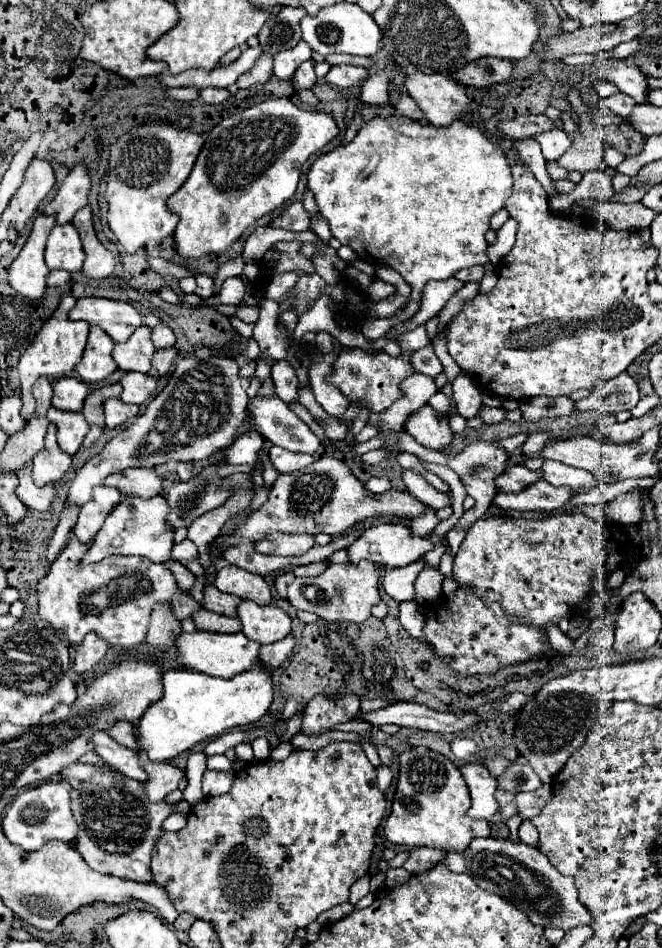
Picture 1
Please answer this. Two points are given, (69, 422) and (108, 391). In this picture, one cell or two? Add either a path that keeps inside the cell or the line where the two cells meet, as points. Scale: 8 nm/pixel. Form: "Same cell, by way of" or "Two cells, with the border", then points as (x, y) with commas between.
Two cells, with the border (81, 412), (85, 416), (87, 423), (90, 425), (89, 433), (87, 433), (87, 436), (85, 437), (82, 446)

